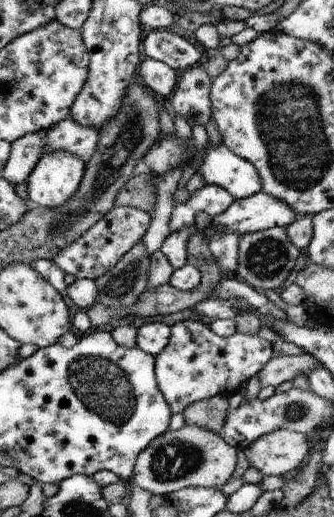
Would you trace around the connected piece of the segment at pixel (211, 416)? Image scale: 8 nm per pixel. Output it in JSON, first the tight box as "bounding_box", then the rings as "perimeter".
{"bounding_box":[183,395,229,434],"perimeter":[[[217,395],[209,400],[200,400],[189,405],[183,416],[186,425],[198,426],[213,434],[219,434],[229,415],[228,400]]]}

